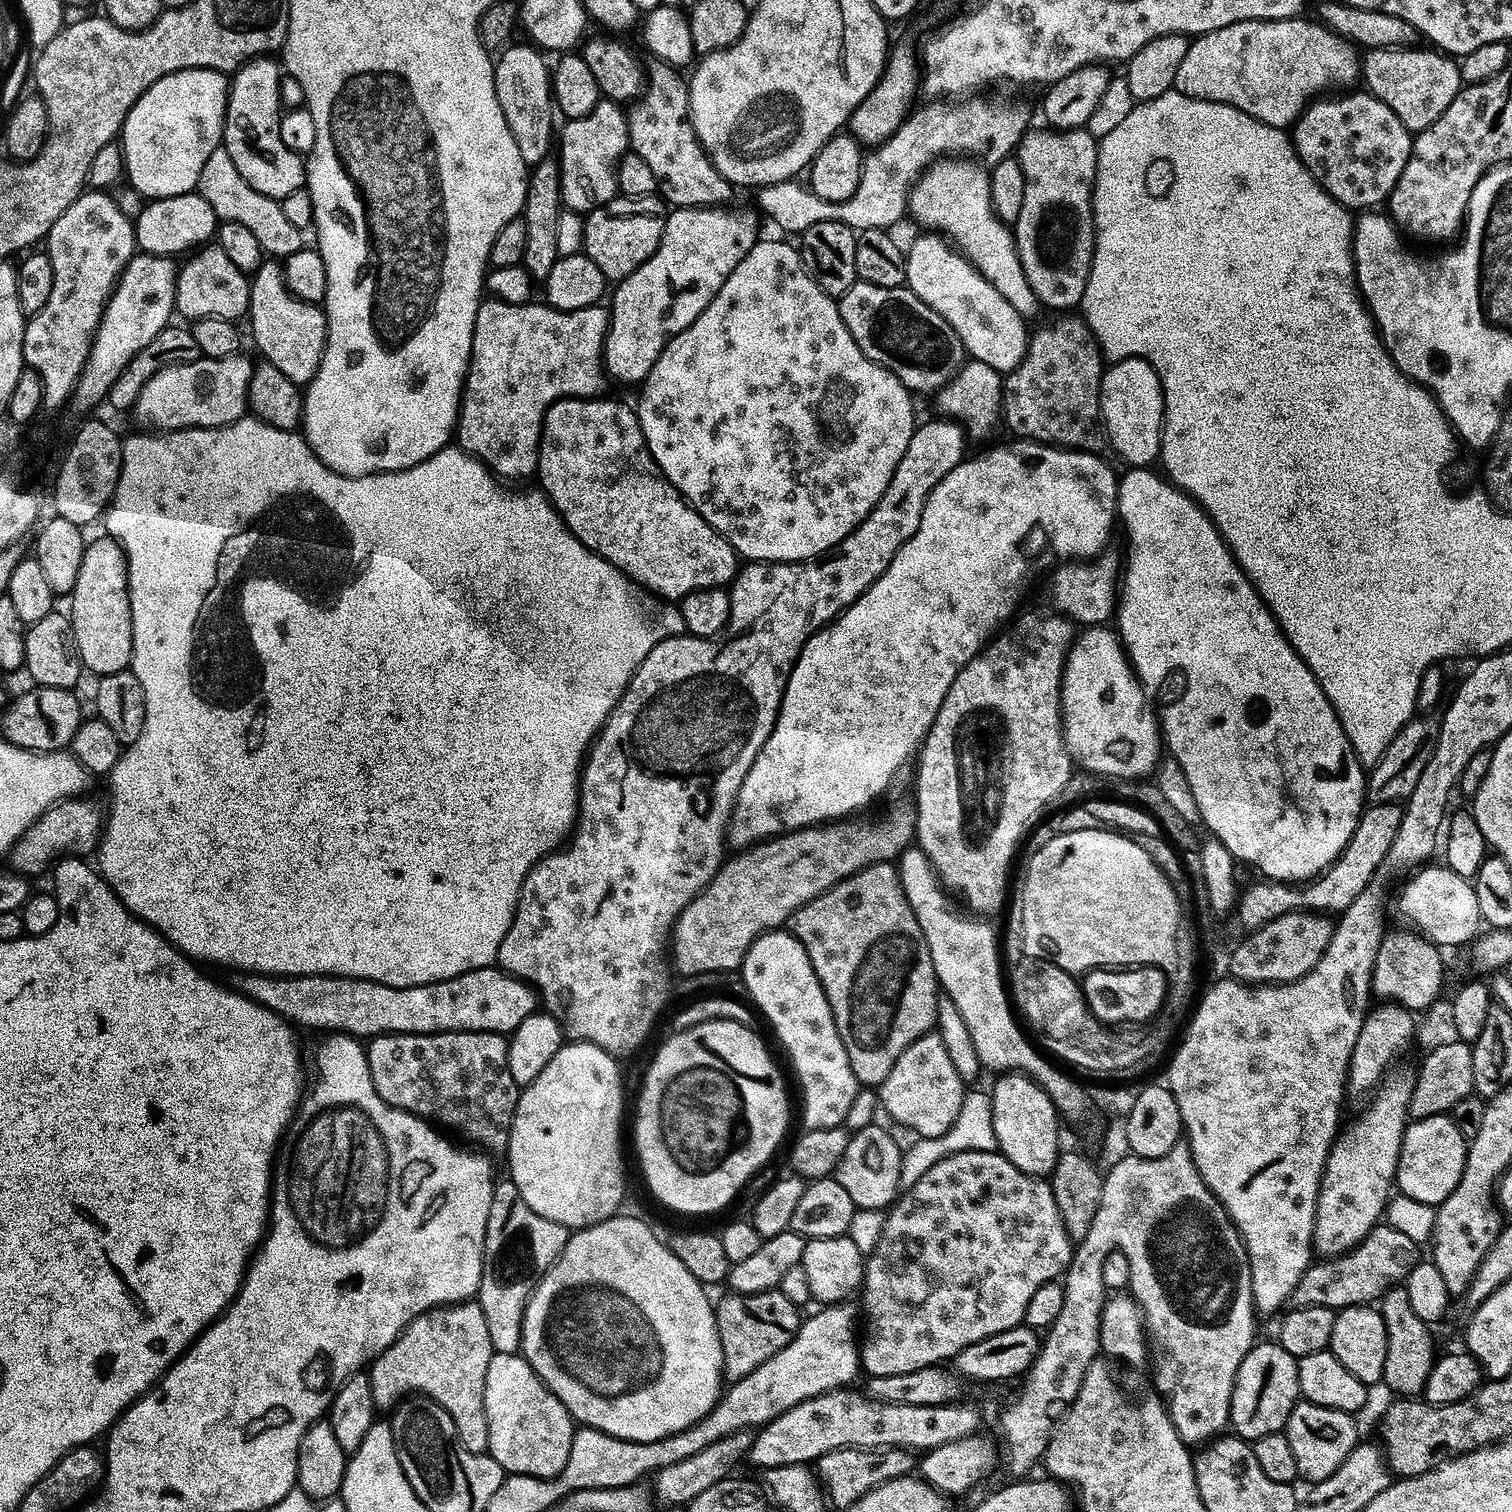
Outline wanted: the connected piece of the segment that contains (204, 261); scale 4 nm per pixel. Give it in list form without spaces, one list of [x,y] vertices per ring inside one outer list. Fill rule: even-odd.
[[[219,246],[205,247],[203,250],[197,251],[192,258],[193,260],[185,268],[183,265],[179,269],[176,278],[176,312],[179,315],[184,315],[188,322],[198,320],[231,320],[240,322],[243,316],[245,319],[252,307],[252,285],[246,273],[238,270],[238,266],[234,266],[234,262],[230,262],[230,258],[226,258],[226,254]]]

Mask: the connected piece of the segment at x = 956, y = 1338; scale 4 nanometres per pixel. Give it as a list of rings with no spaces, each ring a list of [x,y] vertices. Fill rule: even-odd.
[[[999,1151],[994,1152],[959,1152],[947,1156],[938,1166],[934,1166],[916,1183],[911,1193],[913,1208],[909,1212],[893,1211],[884,1221],[884,1233],[878,1242],[876,1251],[866,1260],[866,1271],[862,1285],[864,1296],[864,1312],[868,1315],[868,1341],[862,1344],[862,1368],[869,1377],[894,1375],[910,1376],[918,1371],[926,1371],[943,1365],[943,1360],[955,1361],[962,1350],[982,1342],[986,1338],[994,1338],[998,1334],[1006,1334],[1010,1330],[1024,1324],[1026,1314],[1030,1310],[1030,1302],[1042,1286],[1059,1281],[1072,1264],[1074,1241],[1068,1228],[1064,1225],[1064,1215],[1056,1201],[1056,1194],[1047,1179],[1028,1176],[1014,1162],[1010,1162]]]

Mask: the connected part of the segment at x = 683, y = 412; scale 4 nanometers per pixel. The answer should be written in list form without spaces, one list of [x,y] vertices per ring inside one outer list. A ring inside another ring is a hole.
[[[761,239],[750,254],[734,270],[734,274],[722,286],[719,296],[689,328],[664,347],[654,370],[642,385],[644,397],[640,400],[638,415],[642,434],[648,443],[656,465],[664,471],[676,491],[689,505],[709,504],[712,508],[725,508],[732,512],[728,524],[741,528],[748,536],[734,540],[734,547],[745,561],[765,560],[765,565],[802,564],[806,560],[819,560],[842,543],[852,531],[878,506],[886,494],[902,458],[906,458],[912,435],[916,433],[918,419],[912,405],[913,393],[889,368],[875,364],[852,339],[846,322],[842,322],[840,305],[827,296],[804,270],[804,259],[795,247],[780,240]]]

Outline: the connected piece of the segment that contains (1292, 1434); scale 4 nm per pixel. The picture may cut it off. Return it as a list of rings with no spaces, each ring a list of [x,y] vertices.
[[[1307,1402],[1296,1405],[1288,1419],[1286,1431],[1290,1438],[1290,1447],[1294,1449],[1294,1458],[1298,1460],[1298,1470],[1305,1481],[1312,1480],[1313,1485],[1329,1481],[1350,1458],[1351,1452],[1362,1440],[1352,1420],[1355,1419],[1349,1413],[1339,1412],[1326,1406]]]

